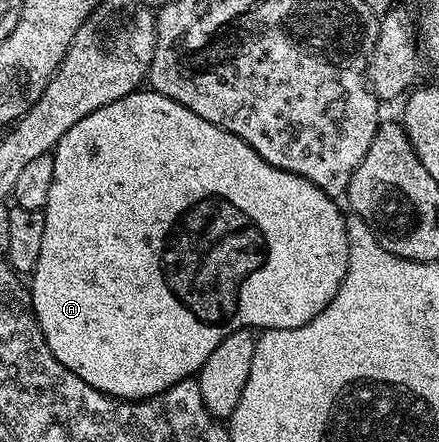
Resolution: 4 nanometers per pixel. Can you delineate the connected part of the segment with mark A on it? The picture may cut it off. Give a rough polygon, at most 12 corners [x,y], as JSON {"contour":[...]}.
{"contour":[[153,91],[52,150],[52,355],[144,401],[348,271],[316,183]]}

